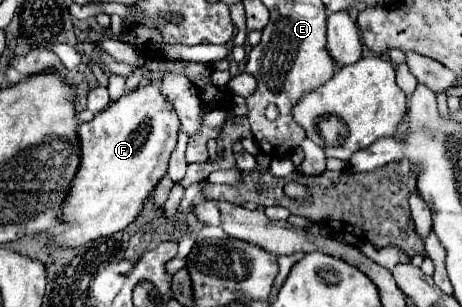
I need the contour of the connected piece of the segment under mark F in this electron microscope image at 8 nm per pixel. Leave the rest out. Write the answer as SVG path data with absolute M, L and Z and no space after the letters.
M157 80L121 96L91 122L83 122L77 128L81 166L69 186L65 206L61 206L61 222L67 224L67 230L51 236L49 242L59 248L77 248L89 240L125 230L141 214L149 192L167 172L177 132L179 118L161 96Z

